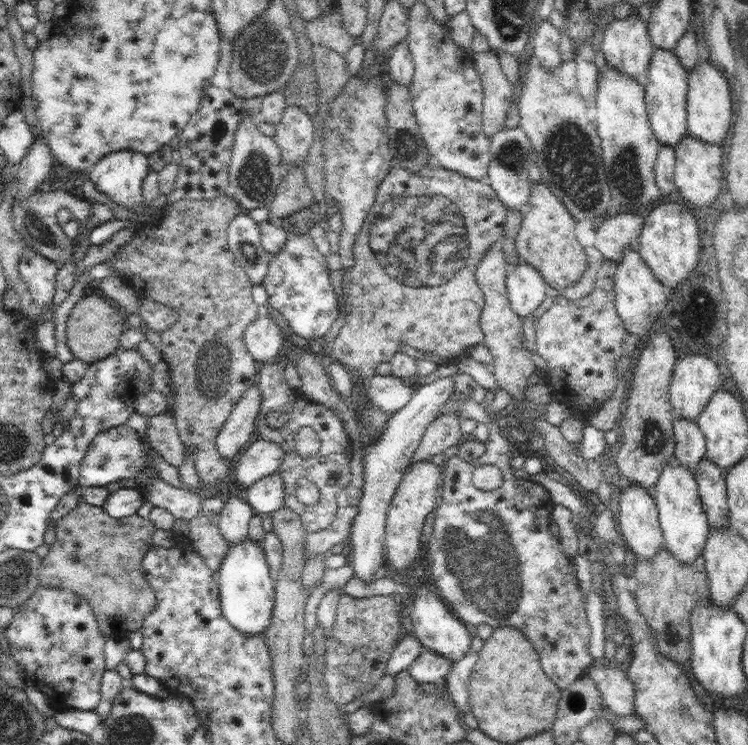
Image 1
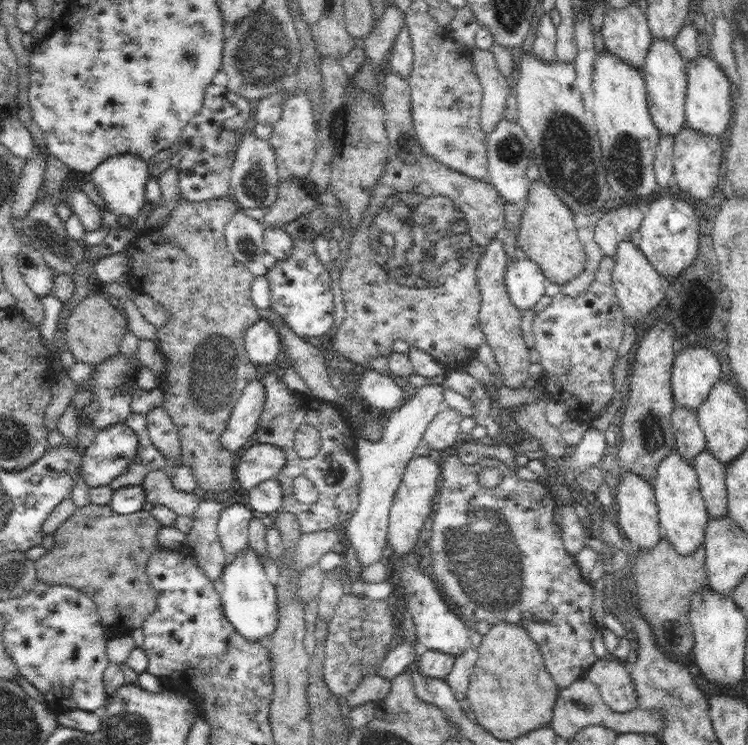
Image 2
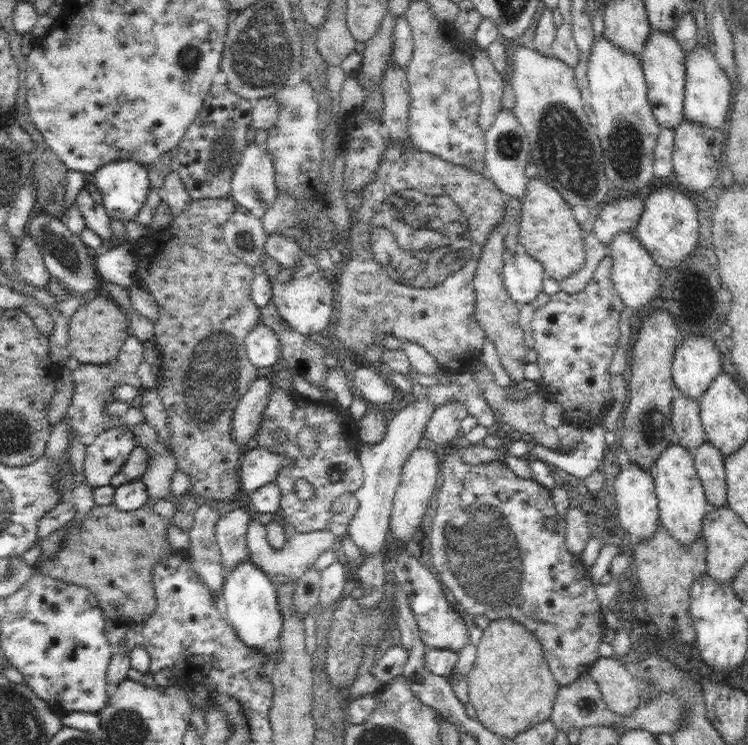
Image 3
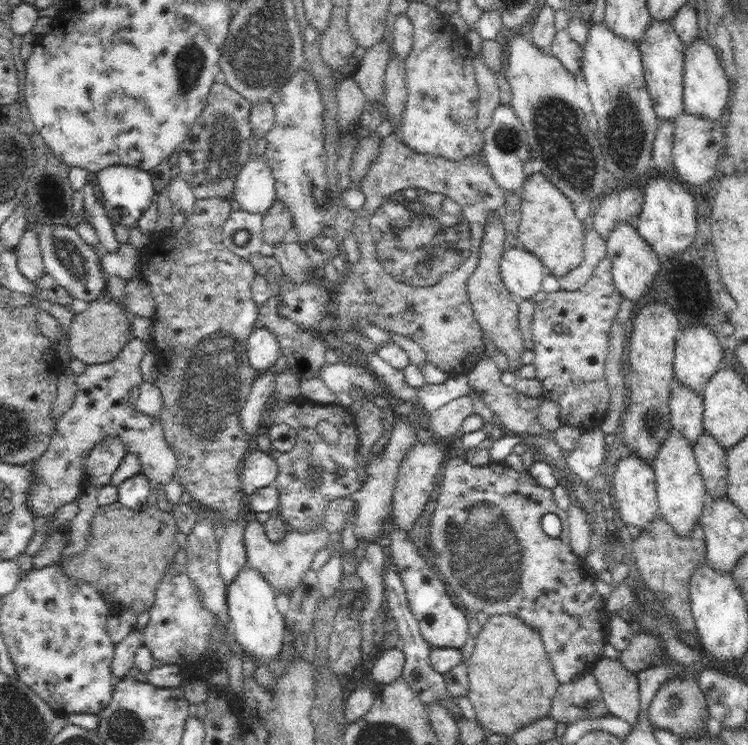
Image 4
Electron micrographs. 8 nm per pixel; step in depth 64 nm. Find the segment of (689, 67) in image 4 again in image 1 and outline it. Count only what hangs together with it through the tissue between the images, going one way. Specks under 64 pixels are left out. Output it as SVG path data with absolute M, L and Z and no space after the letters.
M697 60L693 70L687 76L687 100L685 100L685 112L687 112L687 132L693 138L699 138L701 142L721 146L725 140L725 132L731 124L731 98L729 98L729 86L727 80L719 74L719 70L707 60Z

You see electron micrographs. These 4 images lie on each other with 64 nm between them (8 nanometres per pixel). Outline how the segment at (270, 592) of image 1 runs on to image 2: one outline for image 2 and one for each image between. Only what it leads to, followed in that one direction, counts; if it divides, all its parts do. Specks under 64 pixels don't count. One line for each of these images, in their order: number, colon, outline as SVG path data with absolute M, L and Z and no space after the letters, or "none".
2: M249 548L241 556L235 556L235 560L225 566L219 582L219 594L221 594L223 616L233 626L233 630L249 644L259 644L259 642L267 644L273 632L277 630L277 612L279 612L277 594L275 586L265 576L263 564Z

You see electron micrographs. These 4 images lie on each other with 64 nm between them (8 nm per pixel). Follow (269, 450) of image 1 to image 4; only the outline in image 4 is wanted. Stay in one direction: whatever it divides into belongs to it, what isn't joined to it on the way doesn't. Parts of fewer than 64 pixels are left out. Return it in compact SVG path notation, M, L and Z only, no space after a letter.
M251 450L241 464L241 486L245 494L253 494L259 488L269 486L277 476L279 476L277 462L265 452Z

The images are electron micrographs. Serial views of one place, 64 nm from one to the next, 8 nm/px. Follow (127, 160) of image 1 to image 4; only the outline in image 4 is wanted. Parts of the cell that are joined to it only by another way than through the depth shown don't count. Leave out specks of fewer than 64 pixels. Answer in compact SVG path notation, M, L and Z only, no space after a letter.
M127 166L103 168L101 172L97 172L97 186L101 188L101 196L103 196L101 204L103 204L105 216L111 222L111 226L123 226L127 230L137 226L139 218L147 212L147 208L153 204L153 198L157 194L153 190L149 172L143 172L137 168L127 168Z

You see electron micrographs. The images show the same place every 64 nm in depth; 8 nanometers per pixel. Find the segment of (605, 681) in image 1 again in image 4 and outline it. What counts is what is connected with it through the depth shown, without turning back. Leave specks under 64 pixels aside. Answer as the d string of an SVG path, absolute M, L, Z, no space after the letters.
M605 658L593 666L591 674L599 682L599 692L609 714L625 720L633 728L639 724L639 680L619 660Z

